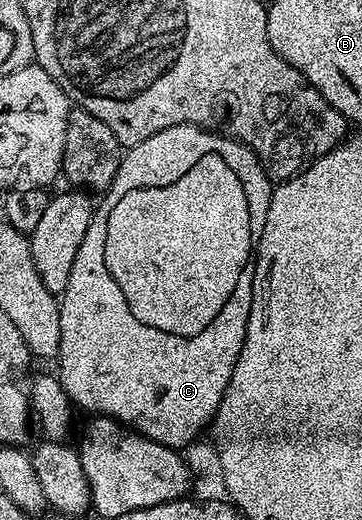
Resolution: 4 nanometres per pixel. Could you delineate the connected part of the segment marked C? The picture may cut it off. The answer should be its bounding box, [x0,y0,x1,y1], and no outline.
[57,123,251,449]

